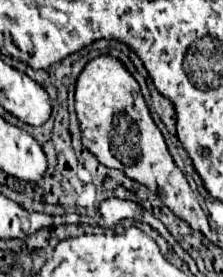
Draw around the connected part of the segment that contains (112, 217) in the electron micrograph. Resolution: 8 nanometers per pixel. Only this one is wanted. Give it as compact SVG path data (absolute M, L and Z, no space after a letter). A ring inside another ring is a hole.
M108 198L100 204L96 216L90 220L96 220L96 224L100 224L100 226L116 226L124 218L144 220L142 214L144 214L144 210L136 202L124 202L120 198Z

